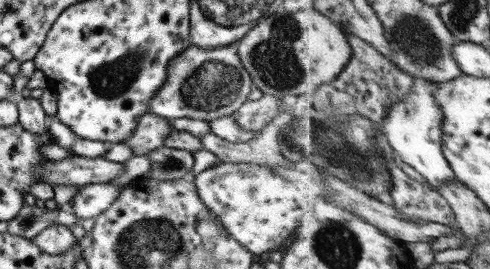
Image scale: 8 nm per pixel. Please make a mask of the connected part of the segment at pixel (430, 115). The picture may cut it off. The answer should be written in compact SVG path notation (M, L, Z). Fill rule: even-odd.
M414 79L412 95L408 95L404 101L394 103L384 119L384 132L388 137L390 145L397 151L404 161L417 172L434 188L442 187L446 181L457 179L450 162L446 159L442 142L442 122L444 122L444 111L434 97L440 82L426 79Z

